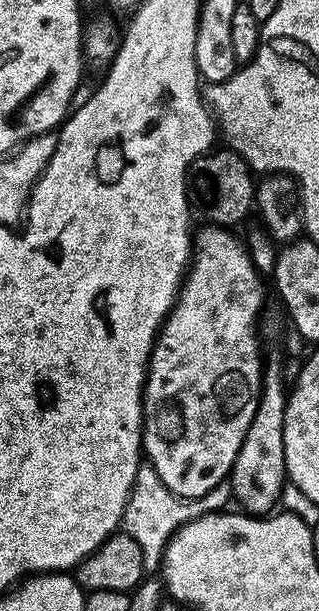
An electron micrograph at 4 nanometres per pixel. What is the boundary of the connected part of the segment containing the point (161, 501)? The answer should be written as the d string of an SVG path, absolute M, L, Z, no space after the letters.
M139 466L136 481L132 485L126 508L122 514L120 527L125 535L132 537L132 541L136 541L136 545L140 545L140 549L144 553L144 565L147 572L154 573L159 570L162 553L166 549L166 540L172 538L185 523L189 523L191 519L203 514L204 507L202 506L201 502L181 499L179 495L173 495L168 489L168 485L164 485L164 481L160 481L154 467Z

